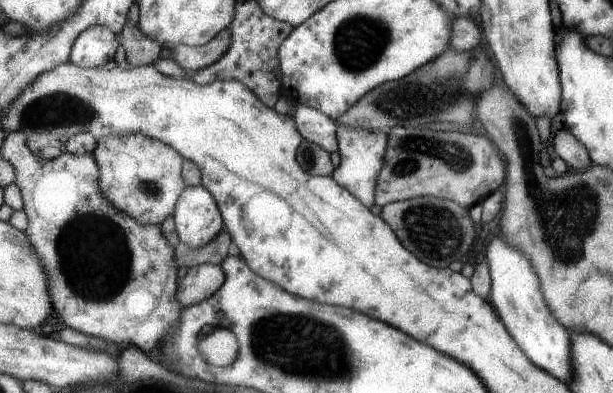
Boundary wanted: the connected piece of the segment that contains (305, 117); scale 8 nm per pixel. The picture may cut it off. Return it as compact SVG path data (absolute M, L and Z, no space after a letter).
M298 104L293 118L304 140L318 144L318 147L322 147L328 153L339 151L338 125L330 116L308 105Z

